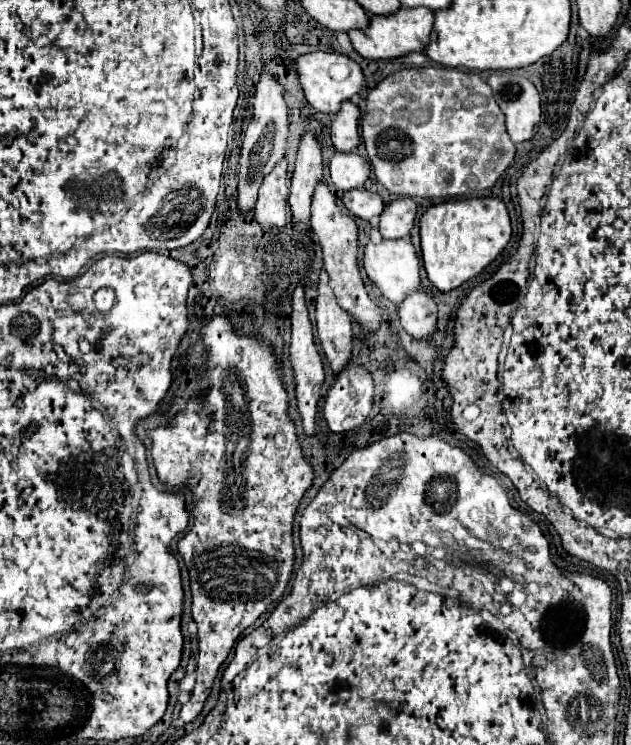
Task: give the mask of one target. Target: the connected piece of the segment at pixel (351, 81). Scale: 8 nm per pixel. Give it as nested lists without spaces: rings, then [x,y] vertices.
[[[308,52],[298,56],[296,72],[308,104],[326,114],[336,114],[342,100],[354,98],[362,90],[362,82],[364,82],[362,68],[354,60],[342,54],[332,54],[332,52]]]

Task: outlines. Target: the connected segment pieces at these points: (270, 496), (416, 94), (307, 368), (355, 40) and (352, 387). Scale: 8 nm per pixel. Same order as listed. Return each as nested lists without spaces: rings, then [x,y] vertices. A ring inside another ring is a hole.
[[[214,316],[204,326],[202,340],[210,358],[210,368],[206,372],[210,388],[204,404],[198,398],[190,400],[186,410],[174,418],[172,426],[150,432],[159,480],[166,485],[186,482],[194,496],[194,528],[190,528],[190,532],[178,542],[178,550],[190,572],[192,618],[198,624],[200,640],[196,686],[190,702],[184,704],[180,712],[184,722],[192,722],[202,712],[218,668],[228,658],[234,642],[282,598],[294,566],[294,512],[304,496],[304,488],[312,486],[314,478],[312,466],[304,460],[298,446],[294,422],[288,418],[288,396],[270,344],[266,340],[238,336],[232,330],[228,316]],[[254,506],[280,506],[280,510],[254,510]]]
[[[444,66],[402,68],[372,88],[366,96],[366,114],[362,116],[362,140],[378,182],[402,198],[478,196],[494,186],[516,152],[490,86],[474,72]]]
[[[298,286],[298,290],[294,290],[292,296],[292,346],[290,346],[290,364],[294,370],[294,382],[296,382],[296,404],[298,404],[298,412],[302,418],[302,428],[304,434],[314,436],[314,420],[316,420],[316,406],[320,400],[320,388],[324,384],[324,366],[322,366],[322,358],[318,354],[318,348],[314,344],[314,334],[312,334],[312,322],[308,318],[308,308],[304,302],[304,290],[302,286]]]
[[[400,8],[394,14],[388,16],[370,16],[370,26],[364,30],[350,30],[350,42],[354,46],[354,50],[364,56],[364,58],[372,58],[372,60],[390,60],[390,58],[400,58],[402,54],[408,52],[422,52],[426,42],[428,42],[428,34],[434,26],[434,12],[428,8]]]
[[[348,364],[330,388],[324,404],[324,420],[330,432],[348,432],[360,426],[370,410],[374,398],[374,382],[366,368]]]

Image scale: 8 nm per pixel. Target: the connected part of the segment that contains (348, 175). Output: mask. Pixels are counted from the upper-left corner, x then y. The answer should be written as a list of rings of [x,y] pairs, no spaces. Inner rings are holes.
[[[336,152],[330,162],[330,176],[338,190],[362,188],[370,176],[370,164],[360,154]]]

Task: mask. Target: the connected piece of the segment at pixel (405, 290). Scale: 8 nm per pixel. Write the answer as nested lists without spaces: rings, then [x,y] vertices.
[[[404,238],[382,240],[378,244],[368,242],[364,248],[362,262],[364,262],[364,270],[366,270],[368,278],[380,288],[382,296],[394,304],[402,302],[402,298],[406,298],[406,294],[410,294],[410,290],[420,288],[420,260],[416,256],[412,242],[408,242]]]

